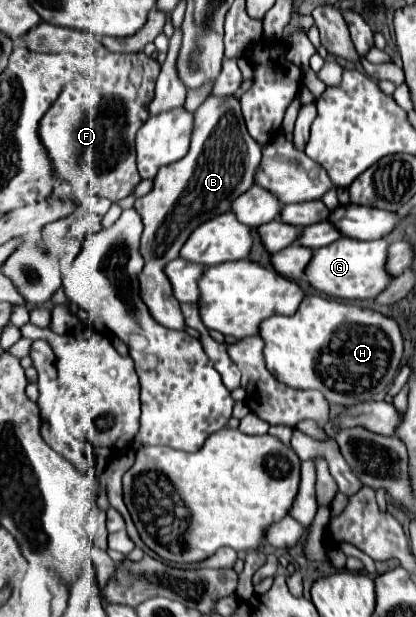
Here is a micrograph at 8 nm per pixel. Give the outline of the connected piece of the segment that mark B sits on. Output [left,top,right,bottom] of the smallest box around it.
[134,95,262,331]

